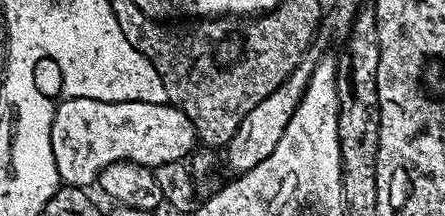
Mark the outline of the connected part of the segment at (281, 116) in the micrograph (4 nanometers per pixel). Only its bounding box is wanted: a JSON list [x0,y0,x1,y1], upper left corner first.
[225,58,312,173]

